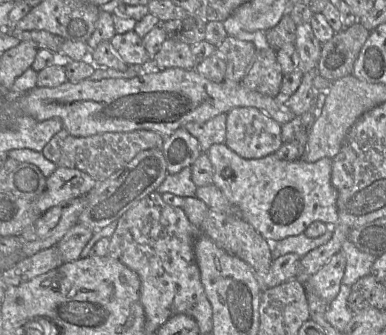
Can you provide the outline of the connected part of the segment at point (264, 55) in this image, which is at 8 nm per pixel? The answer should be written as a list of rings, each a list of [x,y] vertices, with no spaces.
[[[269,47],[265,50],[257,50],[254,62],[245,74],[242,83],[253,91],[276,97],[281,93],[283,75],[276,51]]]

